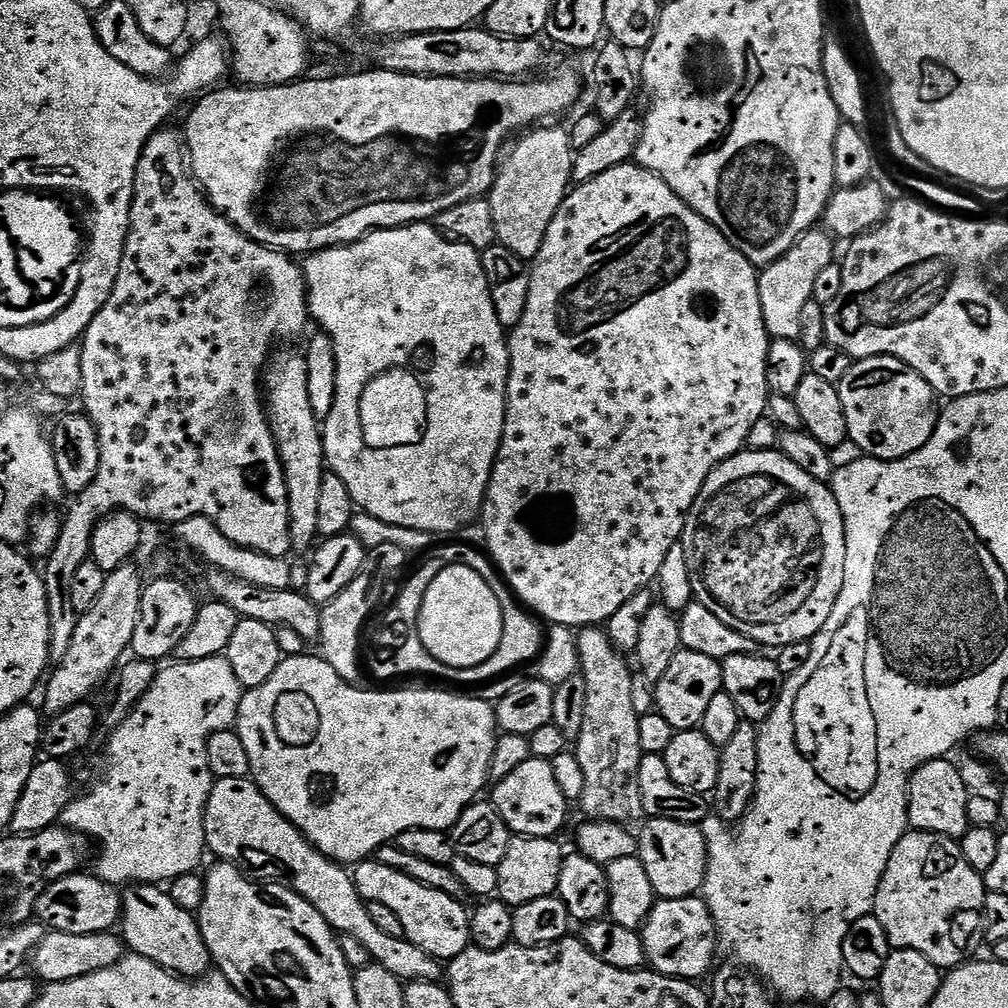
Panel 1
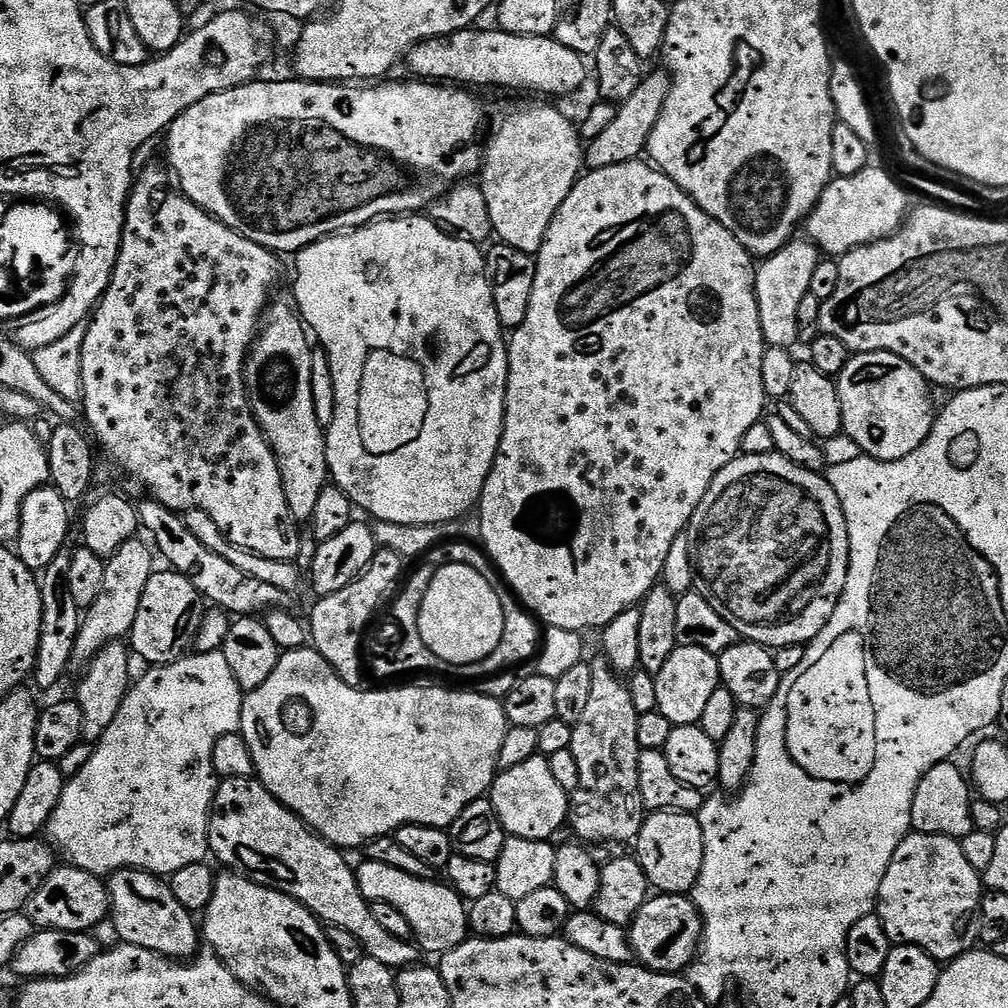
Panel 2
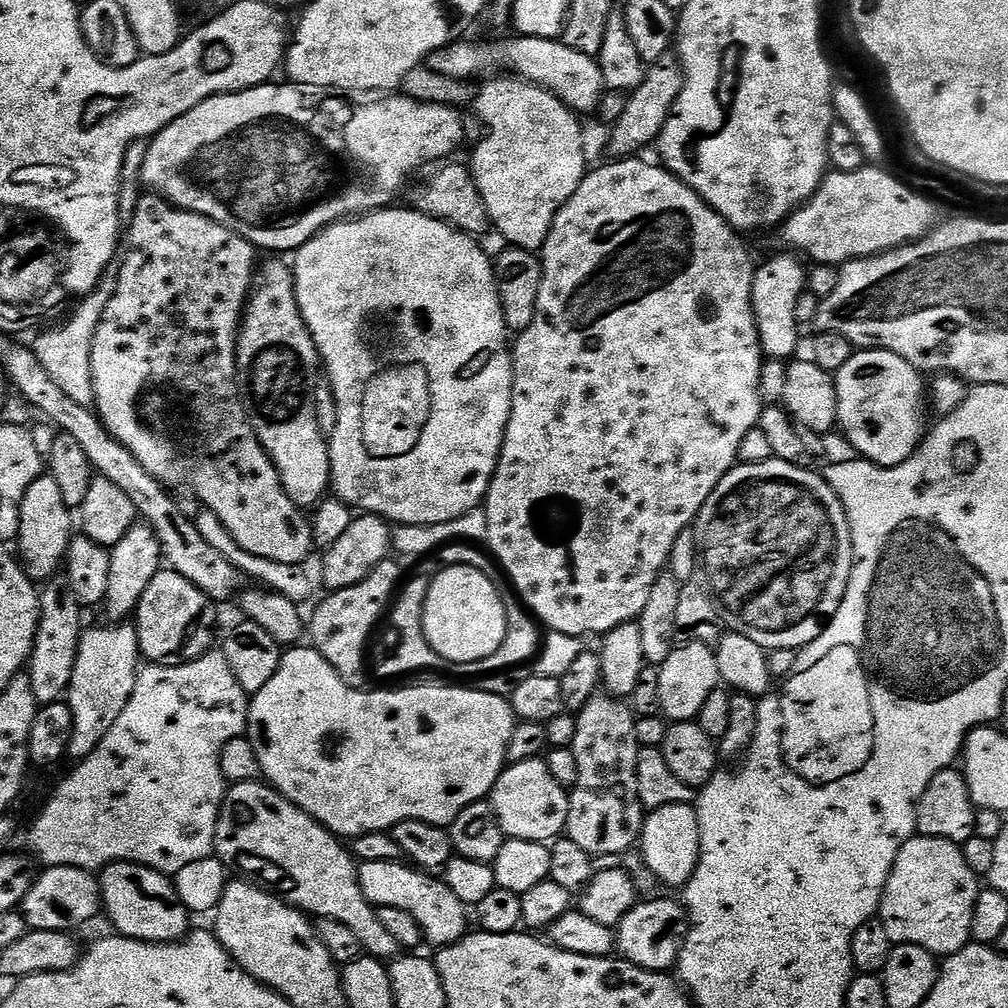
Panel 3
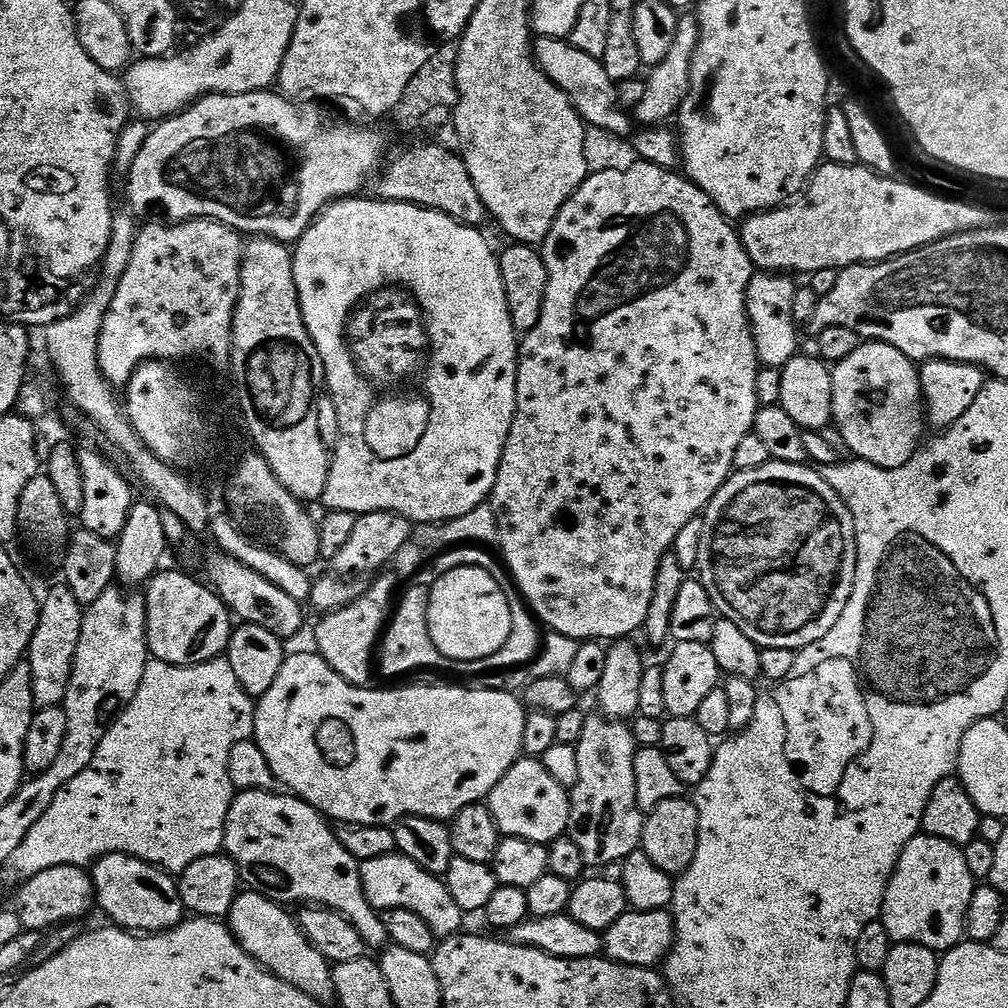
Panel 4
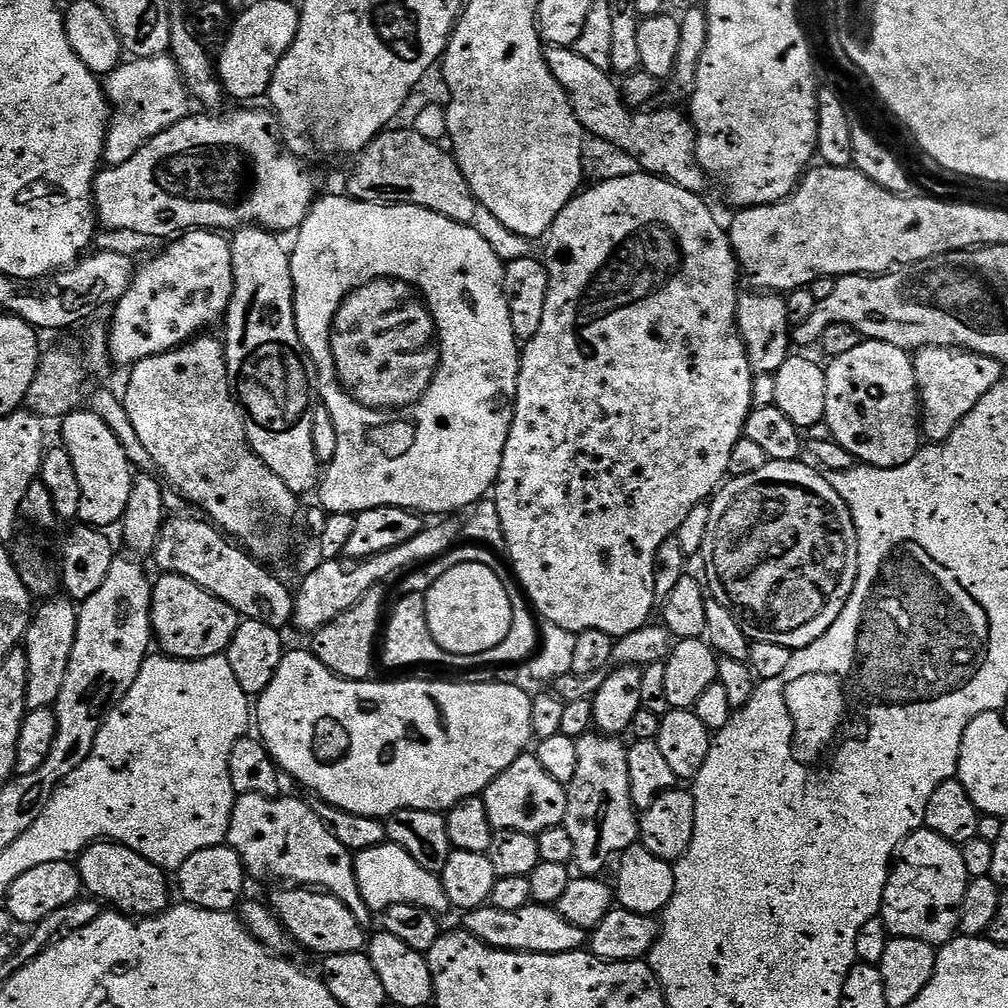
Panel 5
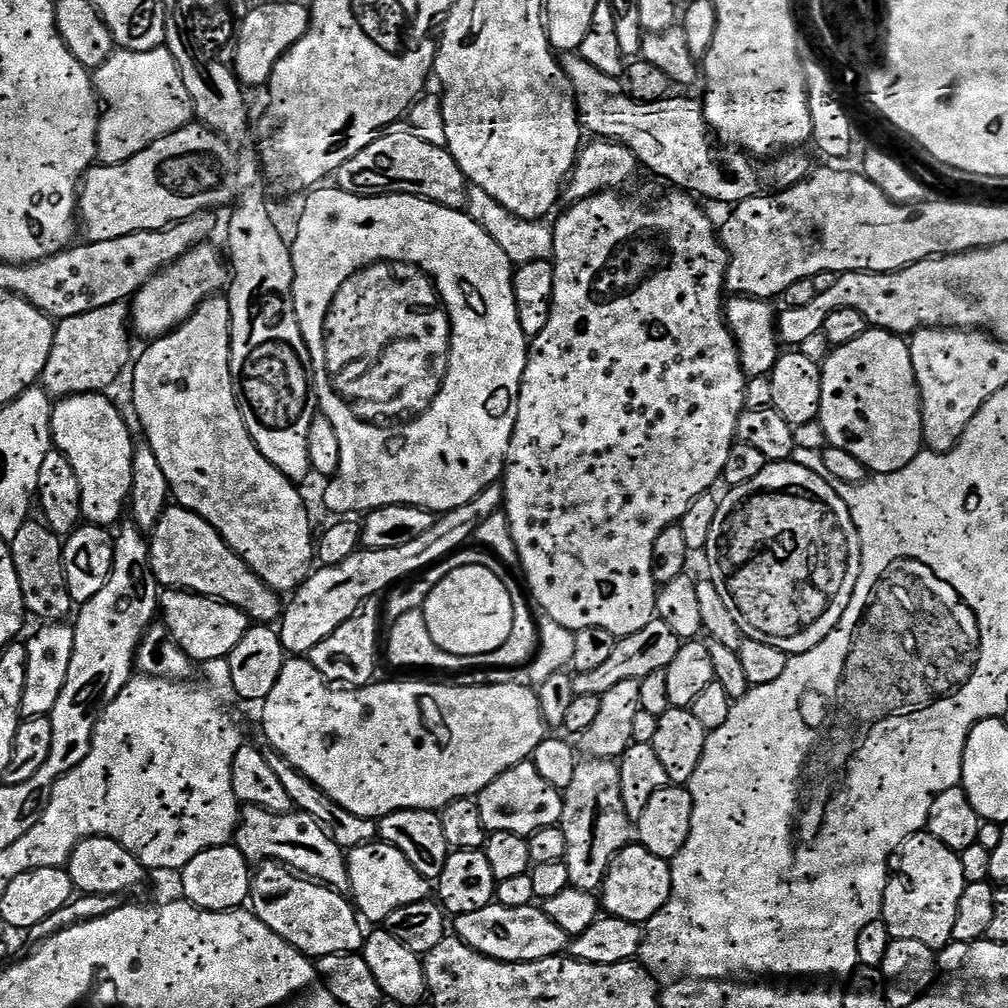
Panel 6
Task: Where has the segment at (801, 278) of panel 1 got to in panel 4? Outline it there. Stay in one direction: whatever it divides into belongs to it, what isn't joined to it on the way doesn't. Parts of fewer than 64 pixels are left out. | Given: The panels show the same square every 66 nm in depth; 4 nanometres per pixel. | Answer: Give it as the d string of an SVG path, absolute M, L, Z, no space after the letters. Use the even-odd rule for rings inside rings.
M756 274L748 284L748 297L746 306L748 307L748 323L752 325L752 337L754 346L757 348L757 358L759 363L765 368L784 368L786 362L793 360L801 351L800 340L796 337L798 325L794 322L794 294L798 284L793 277L788 274Z

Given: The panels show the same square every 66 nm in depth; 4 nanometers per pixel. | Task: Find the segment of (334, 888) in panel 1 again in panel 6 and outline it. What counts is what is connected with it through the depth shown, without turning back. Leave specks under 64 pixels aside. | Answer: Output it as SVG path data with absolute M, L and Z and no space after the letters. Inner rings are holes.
M245 807L236 825L234 844L249 862L279 862L309 880L328 884L338 892L349 891L345 849L339 848L334 838L330 838L330 834L326 834L326 830L322 830L322 826L318 826L310 814L299 810L271 812L265 808Z

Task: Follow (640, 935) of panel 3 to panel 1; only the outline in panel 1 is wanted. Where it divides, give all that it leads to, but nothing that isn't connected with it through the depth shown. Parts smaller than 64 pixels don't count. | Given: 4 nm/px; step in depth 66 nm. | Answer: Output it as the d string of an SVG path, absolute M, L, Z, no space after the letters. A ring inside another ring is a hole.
M699 895L673 900L657 899L650 910L648 921L644 923L642 939L644 958L651 971L673 976L676 980L693 982L699 981L699 976L706 975L708 971L713 971L712 959L716 956L718 933L708 904Z

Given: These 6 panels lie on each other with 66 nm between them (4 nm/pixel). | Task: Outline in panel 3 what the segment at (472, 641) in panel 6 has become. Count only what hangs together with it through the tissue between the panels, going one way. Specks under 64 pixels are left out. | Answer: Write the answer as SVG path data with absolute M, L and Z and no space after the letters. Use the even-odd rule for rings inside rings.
M449 564L431 577L426 606L424 633L435 652L455 666L478 664L502 646L508 633L508 615L496 584L478 570L465 564Z

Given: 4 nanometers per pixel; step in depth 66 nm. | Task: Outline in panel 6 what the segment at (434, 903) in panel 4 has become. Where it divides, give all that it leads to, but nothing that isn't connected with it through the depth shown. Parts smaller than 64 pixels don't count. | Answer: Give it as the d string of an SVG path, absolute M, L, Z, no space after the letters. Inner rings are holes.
M383 842L363 844L351 849L348 858L348 886L354 907L369 925L383 925L384 919L402 906L429 899L430 881L422 878L406 859L406 854Z

